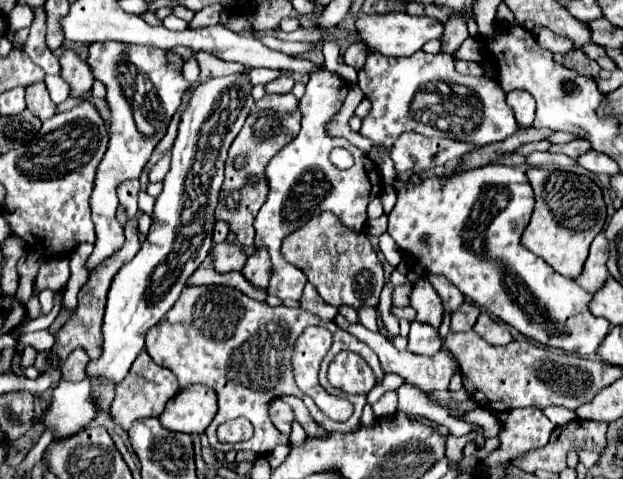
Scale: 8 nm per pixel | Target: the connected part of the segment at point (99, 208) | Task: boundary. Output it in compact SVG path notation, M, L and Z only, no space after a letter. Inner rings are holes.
M101 41L89 45L87 63L93 67L93 75L97 81L101 81L107 87L105 101L111 109L111 121L109 121L109 147L103 155L95 187L91 195L91 211L93 211L93 223L95 223L95 251L87 259L87 271L93 271L97 263L103 263L123 247L125 235L123 227L115 221L115 209L119 205L117 199L117 187L127 179L137 179L143 171L145 163L149 161L155 145L161 141L161 137L167 131L167 125L171 117L181 107L181 99L185 91L191 87L189 81L183 79L183 71L179 67L183 65L181 59L169 59L169 49L159 47L145 47L145 45L127 45L117 41ZM135 115L143 115L151 123L151 131L145 133L139 129Z

